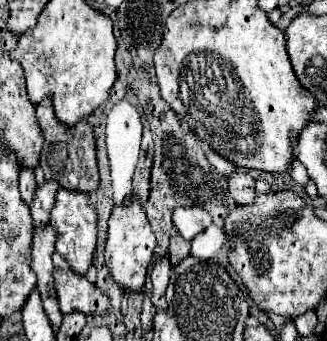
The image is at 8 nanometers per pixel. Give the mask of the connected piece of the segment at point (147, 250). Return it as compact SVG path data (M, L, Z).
M131 198L129 206L113 208L113 214L109 218L109 236L107 236L107 246L105 246L105 262L109 268L109 276L113 282L123 288L125 292L137 294L143 292L145 286L145 276L147 276L147 266L153 258L153 248L155 248L155 234L147 222L143 206L137 202L137 198Z

